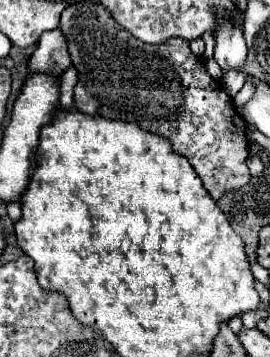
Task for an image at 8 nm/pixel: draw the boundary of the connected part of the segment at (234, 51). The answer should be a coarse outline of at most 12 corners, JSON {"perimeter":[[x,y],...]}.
{"perimeter":[[219,27],[215,61],[223,71],[245,65],[247,45],[239,27]]}

